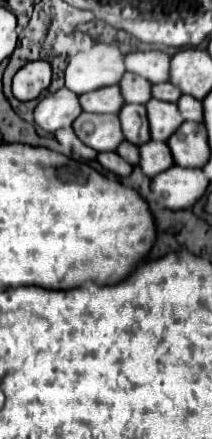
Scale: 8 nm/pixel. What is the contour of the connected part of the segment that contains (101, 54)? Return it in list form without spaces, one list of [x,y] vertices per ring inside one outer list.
[[[97,43],[71,57],[65,69],[65,87],[77,95],[119,83],[125,73],[123,53],[115,45]]]

